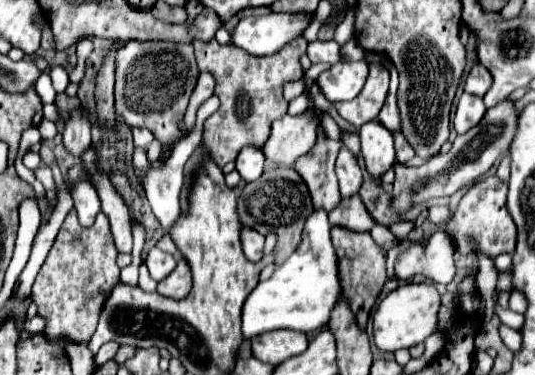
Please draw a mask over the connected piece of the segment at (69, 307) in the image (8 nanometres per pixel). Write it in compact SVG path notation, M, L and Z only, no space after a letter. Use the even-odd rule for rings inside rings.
M71 209L65 217L65 223L51 247L47 261L43 263L35 283L31 301L37 305L39 317L45 319L43 335L47 341L59 345L65 353L67 343L89 343L93 331L97 329L97 319L109 291L119 283L117 267L117 249L113 243L109 220L99 213L95 225L81 227L77 211Z

